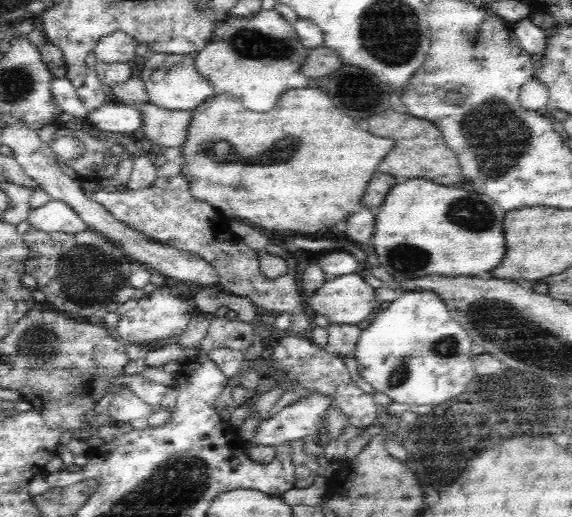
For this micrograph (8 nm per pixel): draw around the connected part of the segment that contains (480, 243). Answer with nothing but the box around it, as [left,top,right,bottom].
[374,178,506,281]

